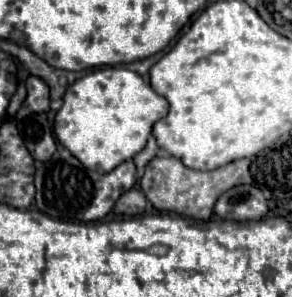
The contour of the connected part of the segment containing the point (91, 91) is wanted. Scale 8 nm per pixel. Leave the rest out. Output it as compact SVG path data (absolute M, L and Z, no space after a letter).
M107 66L85 74L67 88L63 108L57 112L53 126L57 140L83 162L83 166L105 174L145 148L153 124L167 116L167 110L169 102L137 72L123 66Z

